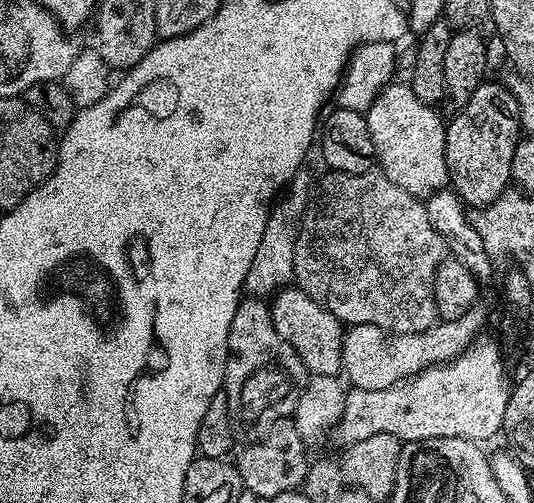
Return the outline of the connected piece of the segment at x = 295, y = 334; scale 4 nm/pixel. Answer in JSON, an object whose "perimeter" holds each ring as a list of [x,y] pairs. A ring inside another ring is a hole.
{"perimeter":[[[290,284],[284,290],[279,290],[272,295],[269,311],[271,320],[275,324],[275,332],[279,332],[279,336],[283,336],[283,340],[287,340],[287,344],[291,344],[291,348],[295,348],[299,360],[303,360],[305,369],[309,371],[310,375],[331,376],[342,373],[341,353],[343,352],[345,330],[341,321],[335,316],[331,316],[331,312],[327,312],[327,308],[323,308],[318,302],[311,300],[311,296],[298,290],[296,285]]]}

